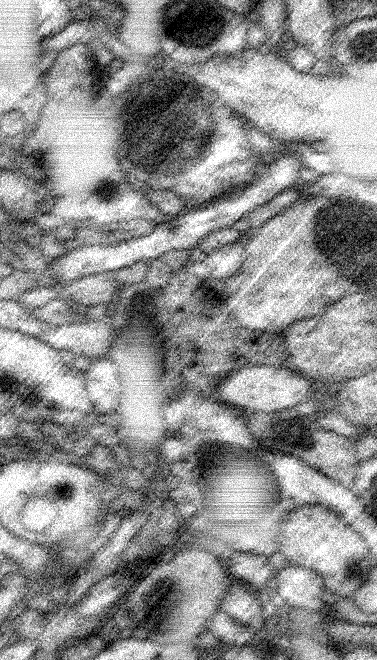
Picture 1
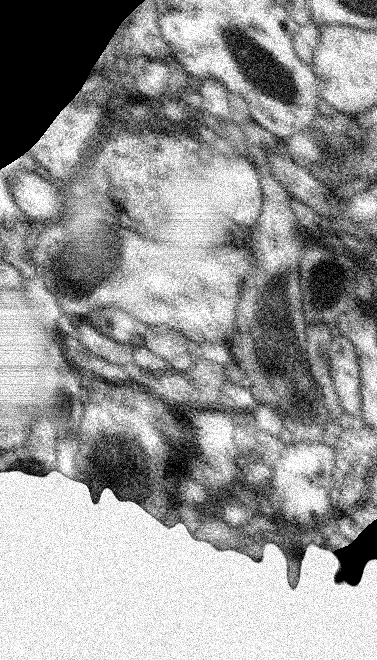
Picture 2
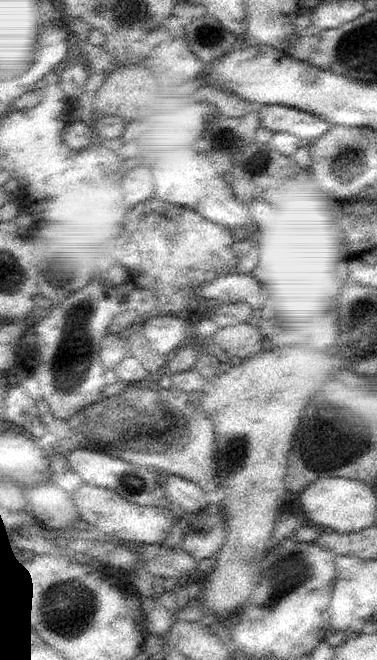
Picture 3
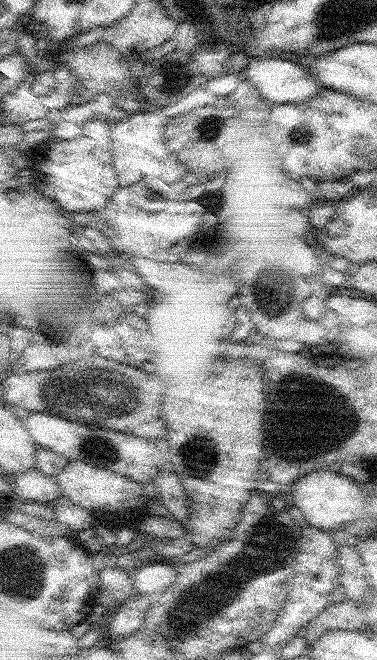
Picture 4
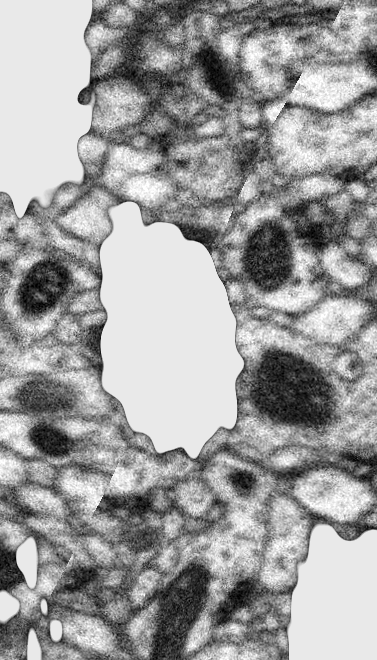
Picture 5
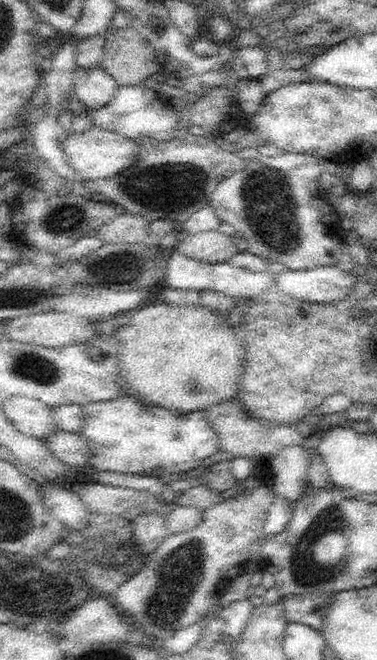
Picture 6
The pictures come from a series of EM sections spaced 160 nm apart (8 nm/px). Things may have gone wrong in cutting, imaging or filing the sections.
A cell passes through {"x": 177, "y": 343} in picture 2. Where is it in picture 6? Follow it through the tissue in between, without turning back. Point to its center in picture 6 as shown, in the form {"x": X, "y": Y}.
{"x": 213, "y": 246}

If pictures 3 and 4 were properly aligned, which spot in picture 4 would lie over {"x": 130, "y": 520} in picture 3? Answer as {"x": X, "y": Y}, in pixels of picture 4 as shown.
{"x": 93, "y": 491}

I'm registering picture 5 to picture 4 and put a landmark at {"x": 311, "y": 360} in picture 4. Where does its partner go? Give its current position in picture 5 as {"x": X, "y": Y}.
{"x": 300, "y": 338}

